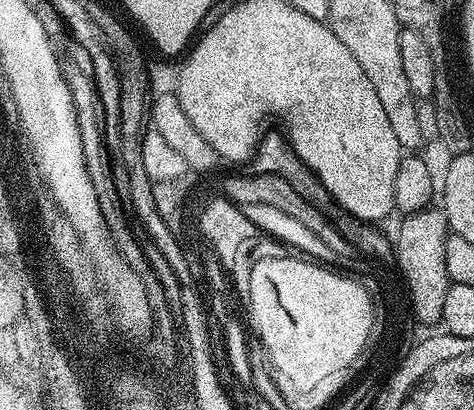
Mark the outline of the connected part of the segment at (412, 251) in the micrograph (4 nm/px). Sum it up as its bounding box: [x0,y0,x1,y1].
[395,207,451,327]

